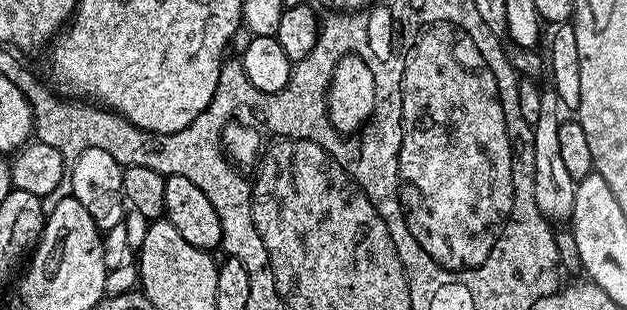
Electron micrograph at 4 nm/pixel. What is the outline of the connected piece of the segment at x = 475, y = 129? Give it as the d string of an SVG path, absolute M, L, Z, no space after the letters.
M438 26L438 30L430 30L422 42L418 42L418 54L410 54L410 66L406 66L406 118L414 114L414 134L406 132L406 145L404 158L402 158L402 174L406 180L405 202L409 211L411 230L418 235L426 249L434 254L435 262L446 263L448 266L463 266L470 268L481 263L486 257L486 252L493 241L494 230L497 230L498 223L509 210L514 196L512 186L512 152L510 151L510 137L506 131L506 121L502 119L502 110L498 110L498 98L494 98L494 91L497 90L495 80L490 78L490 71L482 66L482 58L478 58L478 50L470 46L470 38L462 38L458 30L450 30L450 26Z

